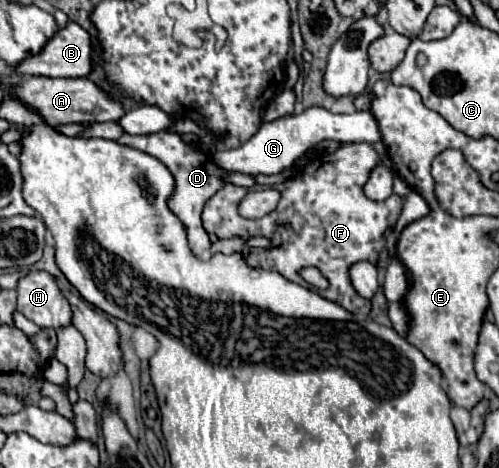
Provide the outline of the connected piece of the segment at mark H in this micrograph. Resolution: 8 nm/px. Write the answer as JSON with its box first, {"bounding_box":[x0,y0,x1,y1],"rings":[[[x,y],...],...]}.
{"bounding_box":[18,271,72,329],"rings":[[[30,271],[20,277],[18,287],[18,311],[40,327],[60,329],[72,323],[72,309],[62,295],[56,279],[46,271]]]}

